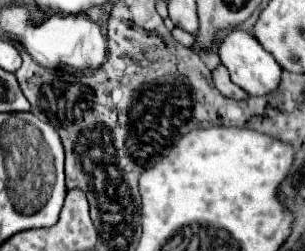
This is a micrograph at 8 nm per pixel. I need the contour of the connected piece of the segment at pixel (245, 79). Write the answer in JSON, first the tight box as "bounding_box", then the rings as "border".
{"bounding_box":[219,29,281,95],"border":[[[241,29],[229,31],[229,35],[221,41],[219,57],[221,57],[221,63],[227,67],[233,83],[239,85],[249,95],[269,95],[281,83],[281,67],[279,67],[279,63],[273,59],[273,55],[269,55],[261,47],[261,43],[257,43],[253,33],[249,33],[249,31],[241,31]]]}

